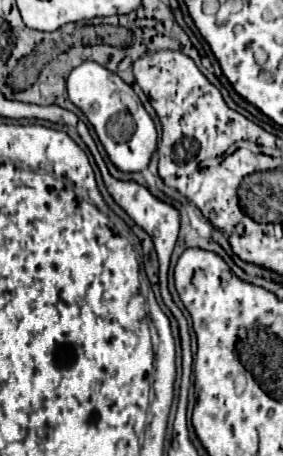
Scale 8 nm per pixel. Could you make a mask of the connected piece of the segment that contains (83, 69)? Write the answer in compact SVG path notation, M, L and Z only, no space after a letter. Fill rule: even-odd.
M86 60L74 68L68 76L68 96L70 100L86 114L88 122L94 126L104 150L116 168L124 172L142 172L146 170L152 152L156 150L156 126L150 114L144 110L140 98L118 74L110 72L98 62ZM116 118L116 132L108 132L110 120Z

